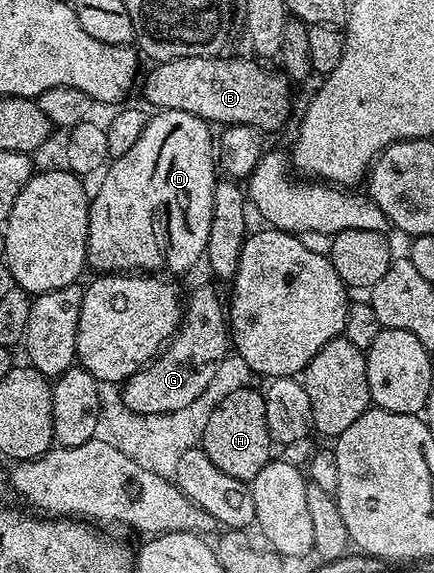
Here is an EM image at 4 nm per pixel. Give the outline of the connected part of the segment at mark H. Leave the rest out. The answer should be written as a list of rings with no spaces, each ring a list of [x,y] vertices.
[[[257,387],[233,391],[212,414],[209,415],[208,426],[204,429],[201,449],[208,454],[212,466],[216,470],[224,470],[224,474],[232,474],[237,480],[252,481],[260,470],[272,459],[272,443],[268,434],[265,417],[265,398]]]

